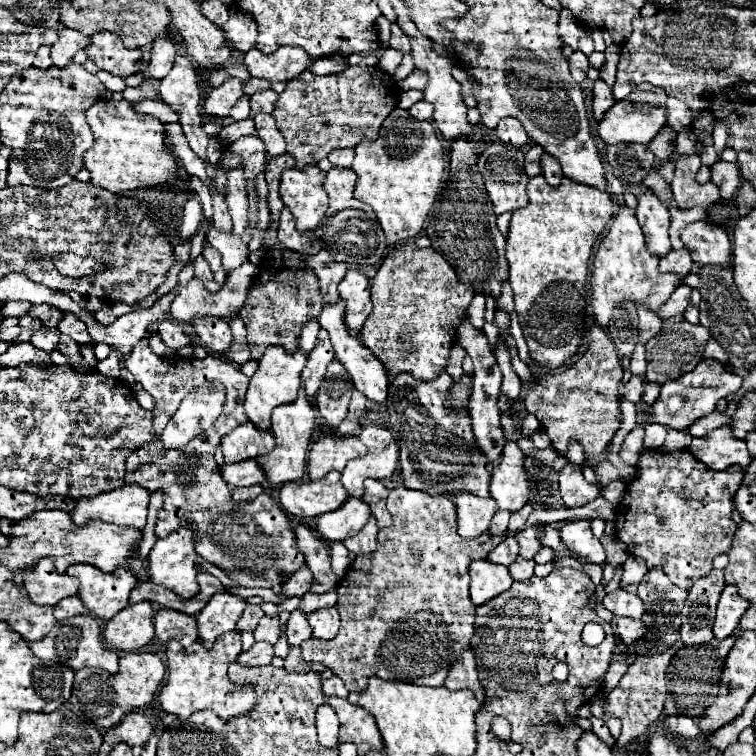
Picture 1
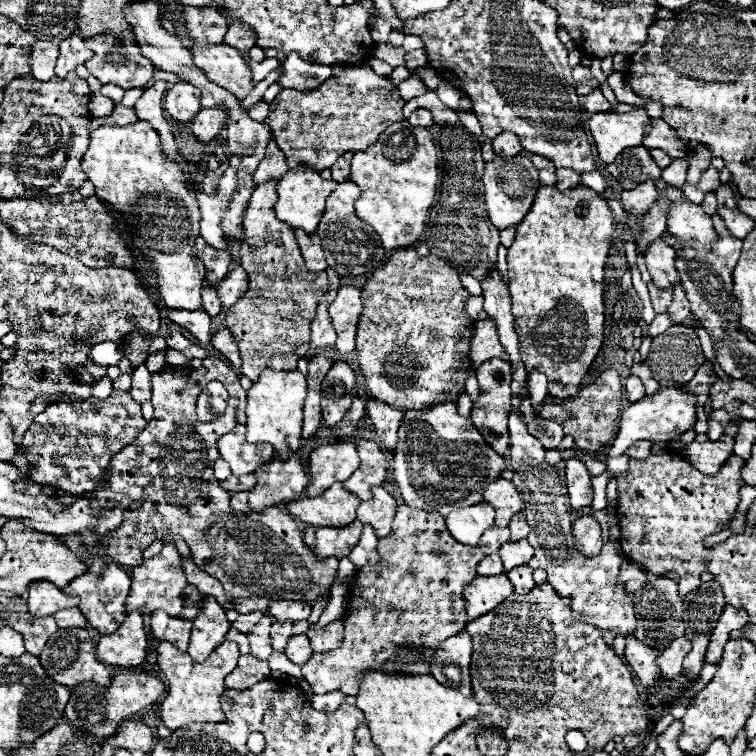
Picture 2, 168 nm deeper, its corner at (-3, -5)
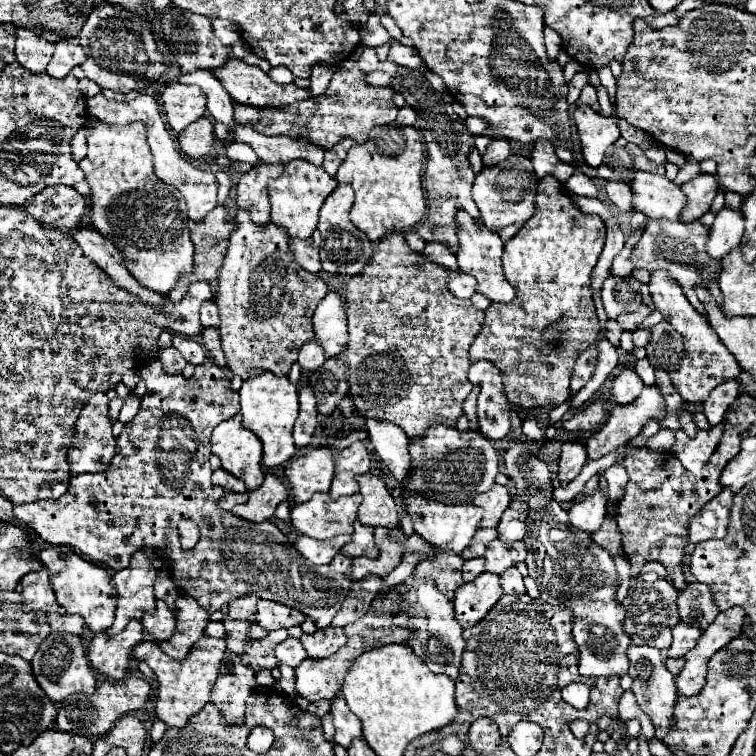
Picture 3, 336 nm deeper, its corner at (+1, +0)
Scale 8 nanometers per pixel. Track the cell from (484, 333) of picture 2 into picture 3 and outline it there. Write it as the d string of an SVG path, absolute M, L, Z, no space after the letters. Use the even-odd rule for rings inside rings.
M546 176L544 182L540 182L540 190L536 190L534 216L518 230L512 240L506 242L502 254L504 276L514 286L516 298L510 304L490 304L484 316L482 330L470 346L470 362L490 360L502 370L506 396L512 404L520 408L546 408L560 406L568 400L570 380L566 374L572 372L578 352L594 344L596 334L600 332L600 320L590 294L590 272L598 262L604 240L606 228L602 218L596 214L580 212L570 192L564 190L564 184L552 176ZM550 330L568 330L568 346L562 348L560 338L552 340L548 336Z

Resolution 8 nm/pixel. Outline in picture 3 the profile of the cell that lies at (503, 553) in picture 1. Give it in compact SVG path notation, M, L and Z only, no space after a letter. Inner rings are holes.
M472 558L472 560L466 560L464 562L464 568L462 568L462 576L466 582L474 580L478 574L484 572L484 558Z

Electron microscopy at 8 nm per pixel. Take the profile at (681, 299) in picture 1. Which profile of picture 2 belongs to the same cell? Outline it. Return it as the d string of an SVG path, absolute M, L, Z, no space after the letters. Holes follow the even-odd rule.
M660 313L654 317L654 321L648 325L648 337L656 337L656 335L662 335L668 327L672 325L670 317L666 313Z

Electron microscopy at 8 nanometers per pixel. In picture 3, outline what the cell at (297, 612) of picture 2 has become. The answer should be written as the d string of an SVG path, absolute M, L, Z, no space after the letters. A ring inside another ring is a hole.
M260 600L258 602L258 612L256 612L254 620L260 626L264 626L266 630L278 630L278 628L284 628L284 626L302 624L306 618L298 610L292 610L288 606L280 606L278 602Z

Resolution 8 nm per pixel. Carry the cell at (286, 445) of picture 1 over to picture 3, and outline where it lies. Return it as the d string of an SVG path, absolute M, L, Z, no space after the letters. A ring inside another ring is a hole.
M266 474L266 480L262 482L262 486L258 486L256 490L250 490L248 494L250 494L248 502L238 504L236 508L232 508L232 512L252 522L270 520L276 512L276 506L290 498L290 492L284 480L274 474Z

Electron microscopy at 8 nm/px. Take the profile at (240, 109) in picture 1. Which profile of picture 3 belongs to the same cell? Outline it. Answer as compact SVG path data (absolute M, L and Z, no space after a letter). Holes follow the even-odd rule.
M276 66L270 70L270 78L280 84L290 84L294 80L294 74L286 66Z

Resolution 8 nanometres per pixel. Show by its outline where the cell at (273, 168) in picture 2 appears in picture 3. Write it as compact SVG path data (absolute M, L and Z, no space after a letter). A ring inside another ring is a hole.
M260 162L252 166L250 172L242 174L236 182L236 204L240 208L248 208L252 212L252 220L256 224L266 224L270 220L270 202L268 202L268 180L280 178L284 172L284 164L268 166Z

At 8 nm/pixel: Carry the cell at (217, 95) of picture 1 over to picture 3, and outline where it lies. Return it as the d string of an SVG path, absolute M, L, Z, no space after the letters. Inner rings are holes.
M198 118L178 134L178 142L184 154L190 158L202 158L214 144L214 124L208 118Z

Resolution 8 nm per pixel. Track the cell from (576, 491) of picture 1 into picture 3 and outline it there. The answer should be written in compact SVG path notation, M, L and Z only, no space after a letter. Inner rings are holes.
M566 442L562 446L562 454L560 454L560 462L558 462L558 480L562 486L566 486L568 482L572 482L582 466L588 462L586 456L586 448L580 442Z

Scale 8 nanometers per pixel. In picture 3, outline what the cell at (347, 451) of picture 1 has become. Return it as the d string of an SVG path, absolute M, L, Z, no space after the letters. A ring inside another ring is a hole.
M332 446L312 448L306 456L292 458L284 474L290 482L290 492L294 502L306 502L314 492L328 492L334 474L334 458L338 450Z

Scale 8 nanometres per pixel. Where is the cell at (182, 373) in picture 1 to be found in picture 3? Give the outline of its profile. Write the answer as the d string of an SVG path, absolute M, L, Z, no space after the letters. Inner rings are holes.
M153 359L140 366L138 372L146 382L142 408L132 418L128 428L124 428L124 432L118 436L116 454L108 464L108 470L96 474L78 474L70 480L66 494L58 500L14 506L16 518L48 544L70 546L94 562L104 562L104 566L112 570L126 568L132 554L136 550L142 550L144 546L162 548L166 558L174 562L172 568L174 578L178 580L176 586L184 594L192 594L192 598L196 598L198 604L208 612L216 612L224 604L230 604L234 598L240 598L244 594L256 594L258 598L274 600L304 612L316 622L318 628L330 626L332 618L336 616L346 594L352 588L352 558L336 554L330 564L316 566L300 556L300 552L290 544L286 534L272 520L244 522L244 518L236 518L236 514L226 512L218 506L222 488L214 486L210 480L210 434L214 426L218 426L222 420L232 418L240 410L240 394L230 388L226 370L212 362L204 362L194 369L196 378L184 378L182 374L164 374L159 359ZM186 518L200 528L200 540L192 550L180 548L178 522Z

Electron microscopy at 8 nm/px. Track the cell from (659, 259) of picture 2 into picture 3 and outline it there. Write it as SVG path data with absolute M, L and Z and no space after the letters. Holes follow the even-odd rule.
M654 270L650 274L648 288L650 288L656 310L660 310L664 314L664 318L684 336L686 356L682 358L680 366L674 372L670 372L672 384L678 388L678 392L682 394L682 398L686 402L702 402L708 398L708 394L720 382L736 378L740 372L740 366L738 366L736 358L732 358L732 354L728 354L728 348L720 342L720 338L716 338L716 332L712 330L712 326L708 326L706 318L700 316L692 308L692 304L684 296L680 284L670 274L664 274L664 270Z

